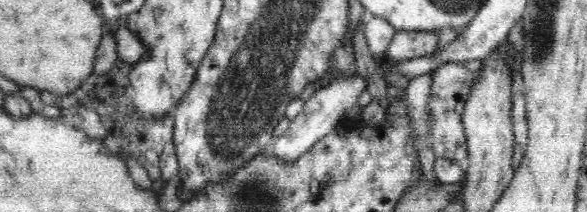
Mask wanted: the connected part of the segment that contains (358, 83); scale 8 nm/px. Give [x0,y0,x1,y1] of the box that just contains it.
[270,71,367,162]

